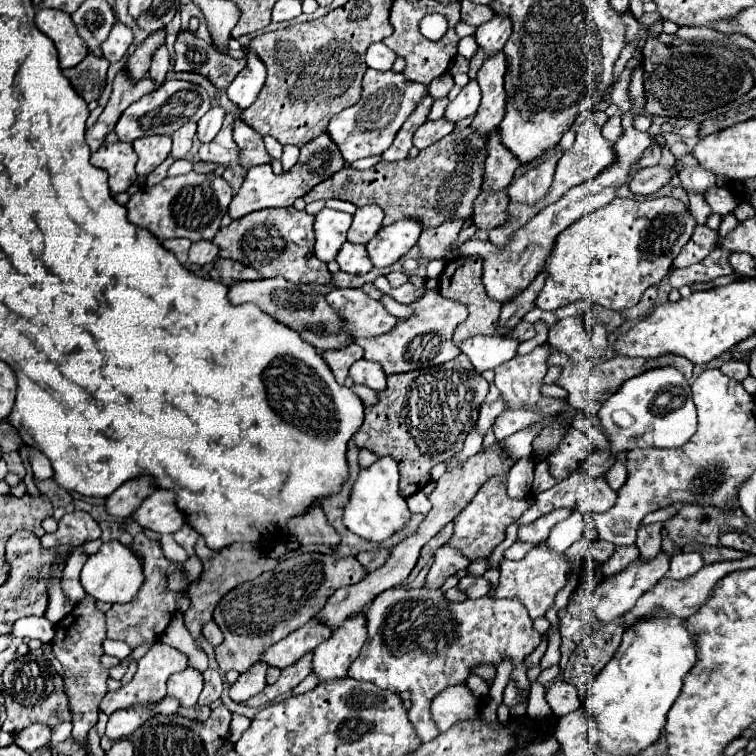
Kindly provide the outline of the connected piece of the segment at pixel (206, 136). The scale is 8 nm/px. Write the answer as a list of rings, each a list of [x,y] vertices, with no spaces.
[[[220,105],[212,107],[212,109],[198,121],[198,133],[196,133],[196,137],[198,137],[202,143],[210,141],[210,139],[220,131],[222,121],[224,121],[224,115],[226,115],[226,109],[224,109],[224,107],[220,107]]]

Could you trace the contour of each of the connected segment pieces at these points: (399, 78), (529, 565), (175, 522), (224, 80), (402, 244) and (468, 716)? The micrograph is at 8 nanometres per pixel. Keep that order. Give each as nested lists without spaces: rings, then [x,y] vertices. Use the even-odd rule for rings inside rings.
[[[366,69],[366,75],[362,79],[362,95],[360,101],[344,111],[340,111],[332,121],[328,123],[328,133],[334,139],[334,143],[340,147],[344,159],[348,163],[354,163],[356,159],[380,155],[386,151],[402,123],[408,119],[410,111],[414,111],[420,105],[420,99],[428,95],[428,85],[412,83],[404,79],[404,75],[388,69],[388,71],[376,71]]]
[[[538,543],[520,561],[502,559],[502,563],[500,563],[500,581],[498,581],[494,597],[496,599],[518,599],[526,607],[530,619],[538,619],[538,617],[544,617],[546,611],[554,605],[554,599],[556,599],[558,591],[568,585],[570,575],[580,579],[582,573],[584,573],[582,565],[574,565],[572,561],[566,559],[564,553],[552,551],[546,543]]]
[[[168,489],[154,491],[140,509],[132,515],[142,527],[148,527],[152,531],[158,531],[162,535],[176,533],[184,525],[188,525],[188,517],[184,517],[184,511],[180,511],[174,503],[176,493]]]
[[[180,31],[174,43],[174,71],[196,71],[206,75],[216,87],[228,87],[244,69],[244,61],[220,55],[210,43],[188,31]]]
[[[400,219],[388,227],[382,227],[374,235],[374,239],[366,245],[372,265],[386,267],[398,261],[418,241],[420,233],[422,233],[422,223],[414,219]]]
[[[466,683],[446,687],[430,703],[430,715],[438,731],[448,731],[458,721],[480,719],[480,699],[470,691]]]

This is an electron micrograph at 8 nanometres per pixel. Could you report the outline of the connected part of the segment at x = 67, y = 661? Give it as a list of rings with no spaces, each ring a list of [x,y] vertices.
[[[86,597],[80,605],[72,609],[60,623],[56,623],[56,635],[52,639],[52,651],[56,659],[64,665],[66,677],[64,677],[64,691],[70,699],[70,711],[72,711],[72,735],[78,741],[86,741],[86,733],[97,723],[99,716],[99,705],[102,697],[106,695],[106,679],[108,669],[100,665],[102,641],[106,639],[106,623],[104,613],[96,609],[94,599]]]

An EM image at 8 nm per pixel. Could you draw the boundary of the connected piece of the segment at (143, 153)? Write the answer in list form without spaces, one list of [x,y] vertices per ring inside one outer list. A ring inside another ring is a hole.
[[[152,135],[136,139],[132,145],[134,151],[138,153],[138,163],[136,163],[138,175],[150,175],[170,155],[172,139],[168,135]]]

